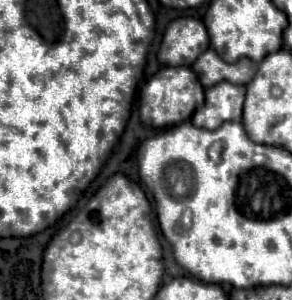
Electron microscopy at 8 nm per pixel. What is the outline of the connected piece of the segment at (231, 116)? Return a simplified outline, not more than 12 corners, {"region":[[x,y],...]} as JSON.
{"region":[[220,81],[206,101],[192,123],[218,129],[240,121],[244,87]]}

